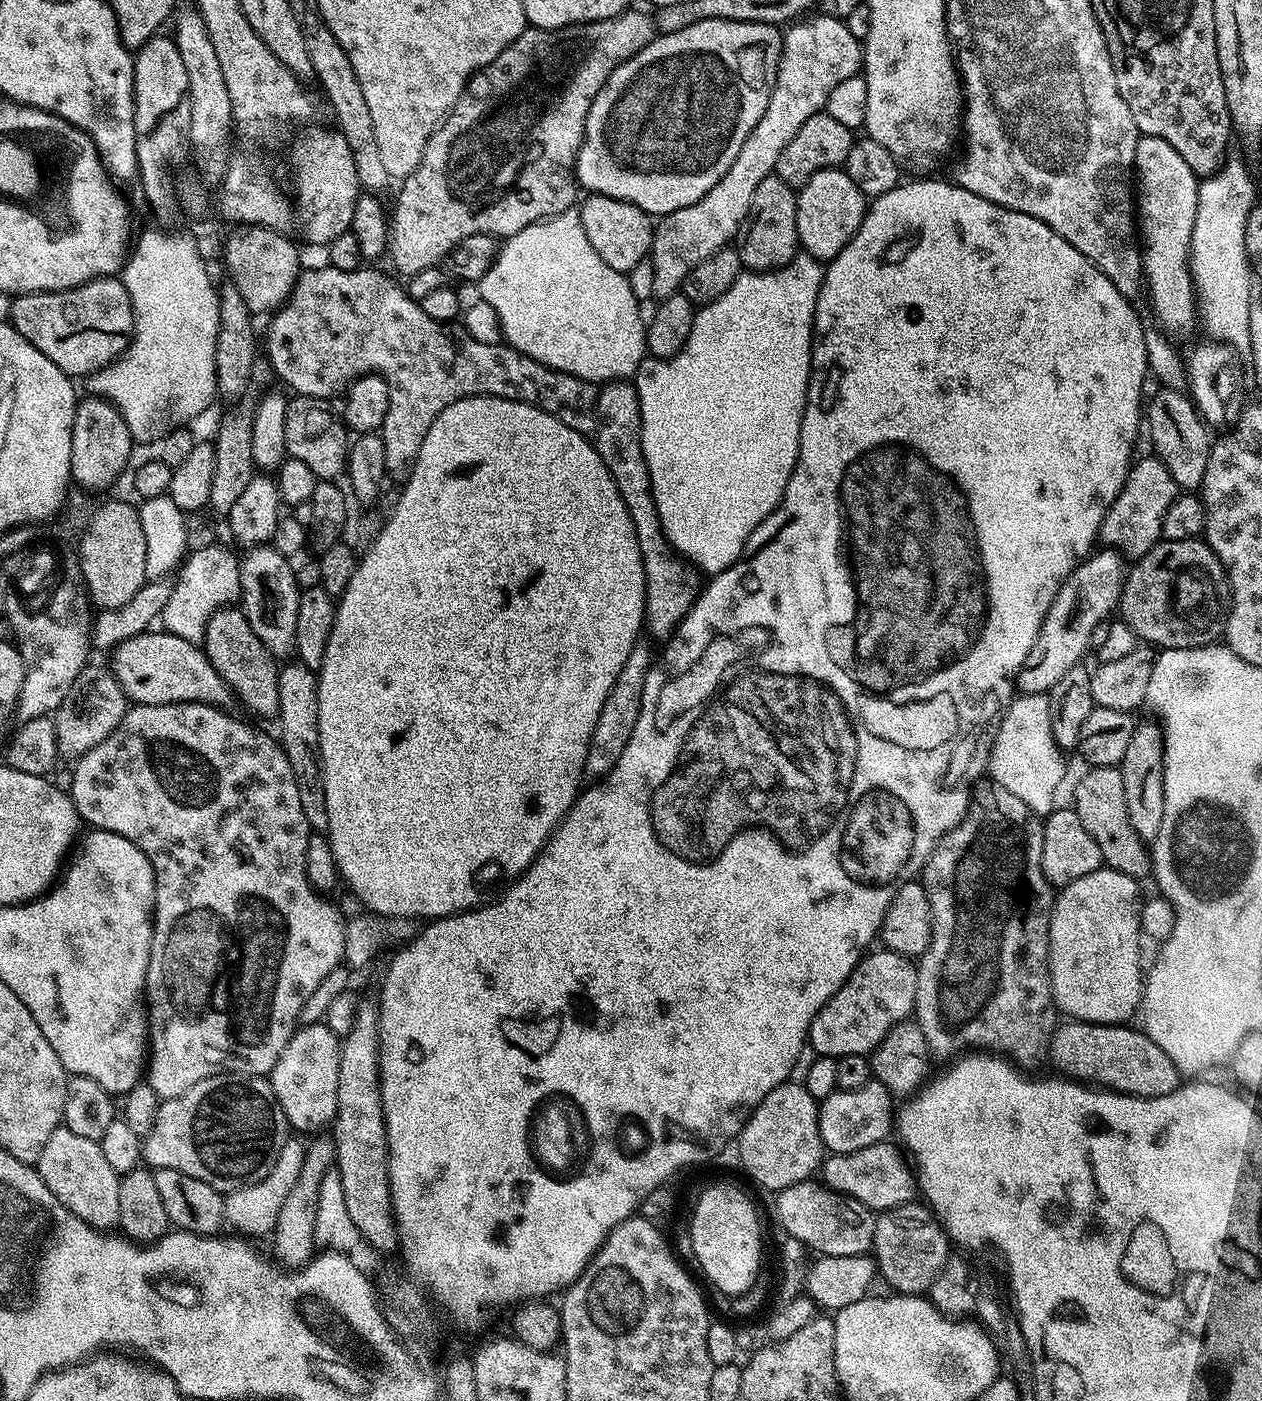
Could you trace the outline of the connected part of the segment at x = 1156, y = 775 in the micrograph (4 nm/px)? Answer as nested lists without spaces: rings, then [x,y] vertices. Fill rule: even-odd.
[[[1137,723],[1134,734],[1130,738],[1130,746],[1126,746],[1126,754],[1118,765],[1122,774],[1122,790],[1126,790],[1126,814],[1132,829],[1143,837],[1146,842],[1156,839],[1162,826],[1162,810],[1166,807],[1164,797],[1164,749],[1162,747],[1162,728],[1156,724]]]

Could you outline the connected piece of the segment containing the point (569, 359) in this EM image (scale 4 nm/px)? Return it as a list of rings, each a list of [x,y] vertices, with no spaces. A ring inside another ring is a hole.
[[[570,207],[562,214],[552,216],[549,220],[540,220],[536,224],[526,226],[522,231],[507,237],[496,253],[496,261],[492,263],[488,273],[478,281],[478,288],[480,288],[479,299],[490,302],[490,306],[494,306],[494,310],[498,310],[501,331],[507,343],[522,354],[526,354],[546,366],[562,370],[566,374],[574,374],[583,380],[607,382],[619,378],[635,377],[637,370],[640,369],[640,364],[646,359],[648,343],[646,342],[646,316],[640,313],[642,301],[634,294],[634,290],[630,290],[627,275],[613,270],[611,266],[606,266],[606,262],[602,262],[602,258],[598,258],[594,246],[590,246],[590,242],[586,242],[586,230],[582,230],[582,220],[575,207]]]

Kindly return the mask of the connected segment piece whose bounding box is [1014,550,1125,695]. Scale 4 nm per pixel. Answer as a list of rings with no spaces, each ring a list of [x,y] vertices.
[[[1100,550],[1076,565],[1076,569],[1062,582],[1056,597],[1052,599],[1048,613],[1044,615],[1034,646],[1026,654],[1023,668],[1016,673],[1015,687],[1026,695],[1051,693],[1052,687],[1070,670],[1070,666],[1081,663],[1090,652],[1090,634],[1094,626],[1105,621],[1110,612],[1115,613],[1120,603],[1120,590],[1125,573],[1120,572],[1122,560],[1115,551]]]

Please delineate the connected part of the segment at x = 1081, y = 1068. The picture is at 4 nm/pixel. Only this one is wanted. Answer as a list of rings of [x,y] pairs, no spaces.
[[[1064,1023],[1053,1031],[1050,1064],[1067,1079],[1125,1096],[1161,1096],[1180,1087],[1182,1073],[1166,1055],[1166,1050],[1150,1042],[1148,1035],[1139,1027],[1128,1028],[1132,1026],[1124,1024]]]

